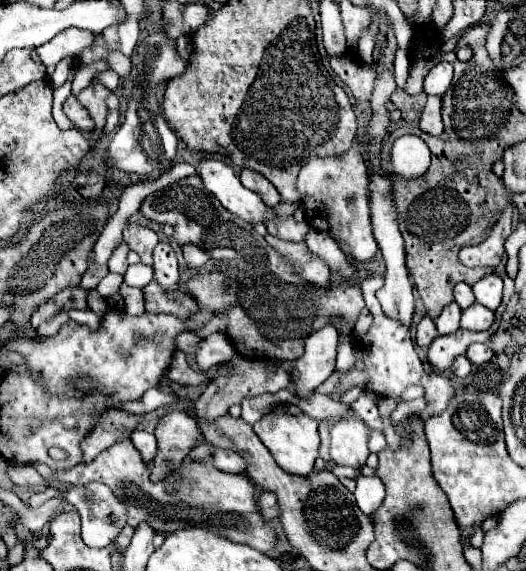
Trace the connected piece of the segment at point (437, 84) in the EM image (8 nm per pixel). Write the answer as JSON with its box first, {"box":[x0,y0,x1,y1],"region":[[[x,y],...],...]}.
{"box":[424,62,452,96],"region":[[[440,62],[434,68],[430,68],[428,76],[424,78],[424,92],[430,96],[432,94],[442,96],[450,86],[452,86],[452,64],[448,62]]]}

